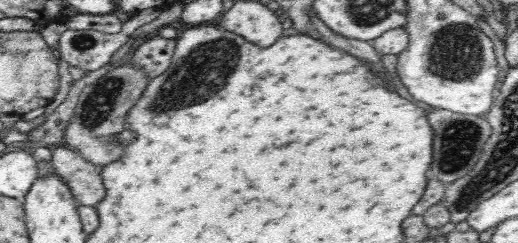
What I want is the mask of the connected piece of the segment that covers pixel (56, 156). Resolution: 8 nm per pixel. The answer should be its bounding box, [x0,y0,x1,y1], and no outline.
[50,146,106,207]

